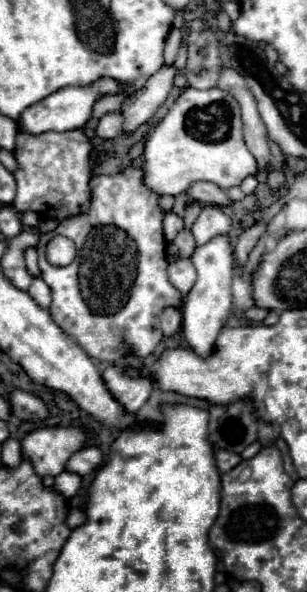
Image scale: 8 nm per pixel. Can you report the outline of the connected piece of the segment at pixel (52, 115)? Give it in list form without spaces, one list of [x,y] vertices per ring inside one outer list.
[[[104,77],[104,79],[98,79],[90,85],[84,85],[84,87],[64,87],[52,95],[48,95],[46,99],[34,103],[32,107],[28,107],[20,119],[18,119],[18,125],[22,131],[28,131],[32,135],[40,135],[40,133],[46,133],[46,131],[72,131],[72,129],[82,129],[88,119],[92,117],[92,109],[94,109],[94,103],[104,97],[104,95],[116,95],[120,93],[120,83],[116,83],[114,79],[110,77]]]

